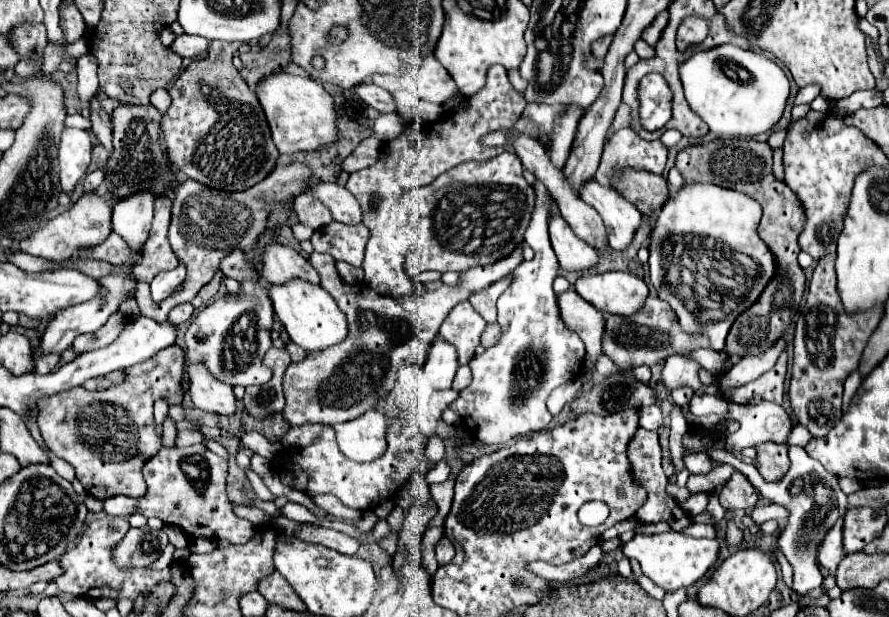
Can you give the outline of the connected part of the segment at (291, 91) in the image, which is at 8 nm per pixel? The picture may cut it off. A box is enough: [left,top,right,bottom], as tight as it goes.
[256,73,338,155]

